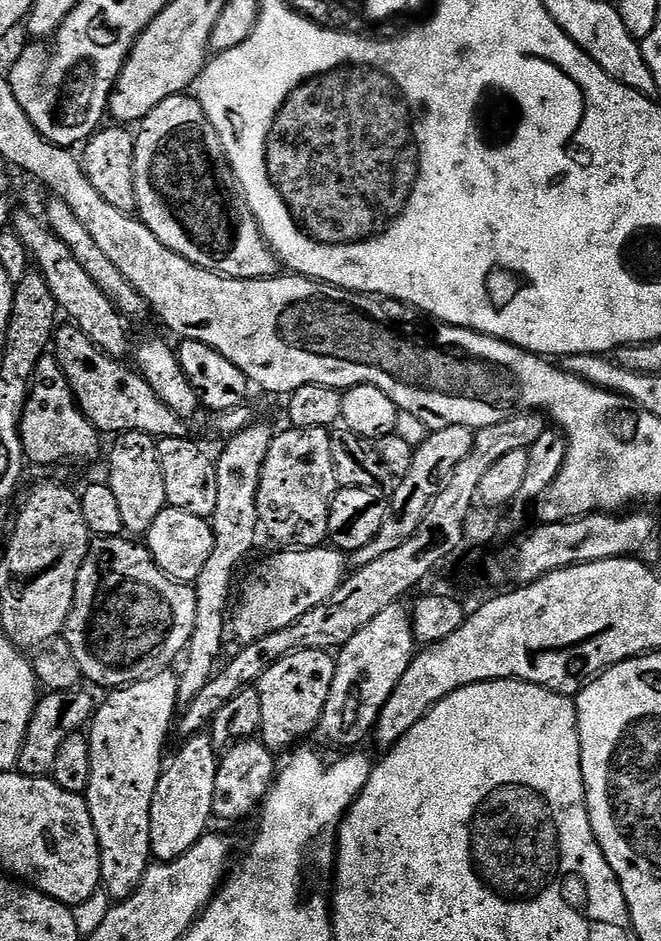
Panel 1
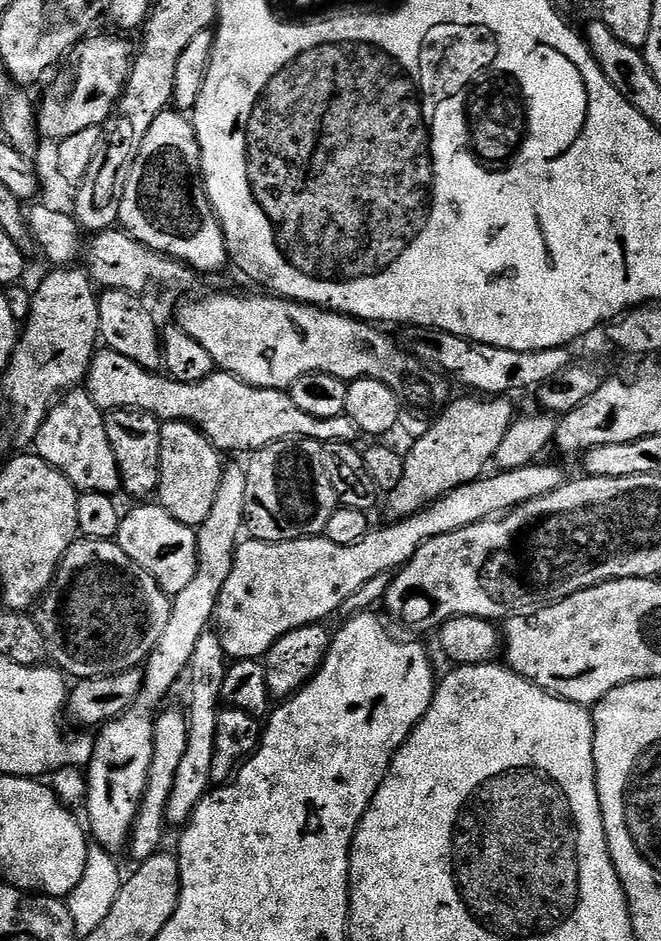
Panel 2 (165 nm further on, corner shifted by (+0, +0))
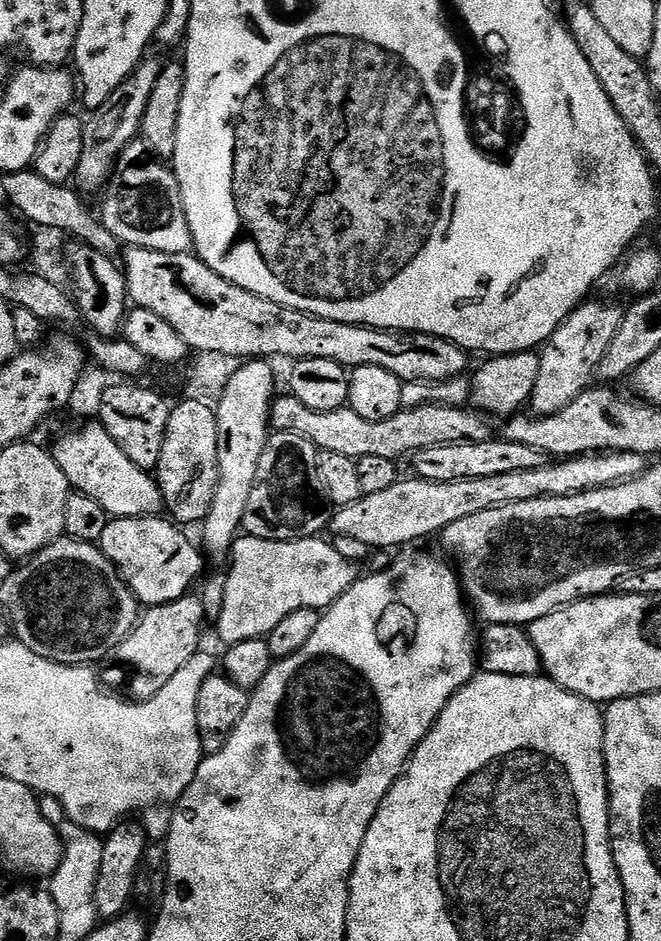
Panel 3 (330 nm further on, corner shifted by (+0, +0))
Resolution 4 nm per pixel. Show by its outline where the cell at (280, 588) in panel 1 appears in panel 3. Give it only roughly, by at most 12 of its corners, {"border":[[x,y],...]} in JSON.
{"border":[[237,537],[221,645],[326,610],[359,579],[321,537]]}

